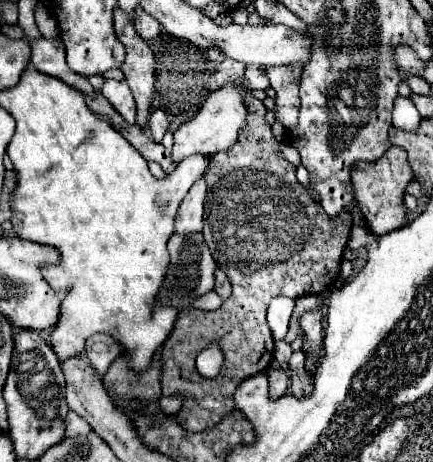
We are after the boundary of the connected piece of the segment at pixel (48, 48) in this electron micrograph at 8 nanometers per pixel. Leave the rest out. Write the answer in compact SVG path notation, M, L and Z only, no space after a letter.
M34 38L28 40L32 46L32 64L38 72L50 74L60 78L62 82L74 86L76 90L82 92L94 92L94 88L90 86L86 76L74 74L68 66L66 66L66 54L64 54L64 46L60 42L60 38Z

